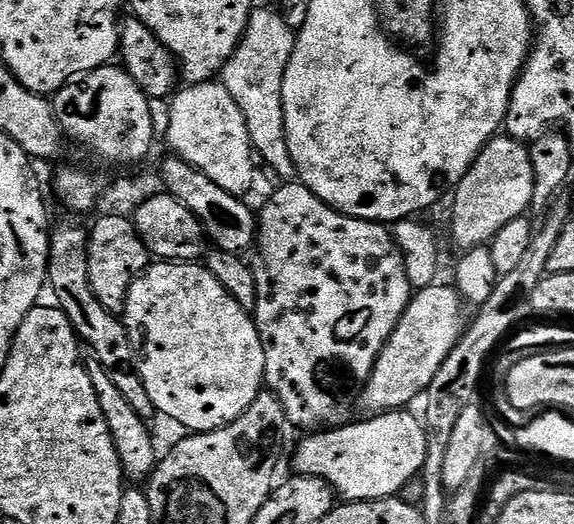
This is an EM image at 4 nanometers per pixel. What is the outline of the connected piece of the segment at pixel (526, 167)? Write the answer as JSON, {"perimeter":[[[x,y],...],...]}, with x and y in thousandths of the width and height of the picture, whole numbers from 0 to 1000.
{"perimeter":[[[882,254],[866,256],[840,284],[840,292],[819,315],[805,345],[791,359],[794,389],[787,395],[787,456],[803,481],[824,479],[829,471],[850,471],[857,456],[889,422],[918,412],[930,376],[930,323],[923,315],[920,281]]]}

